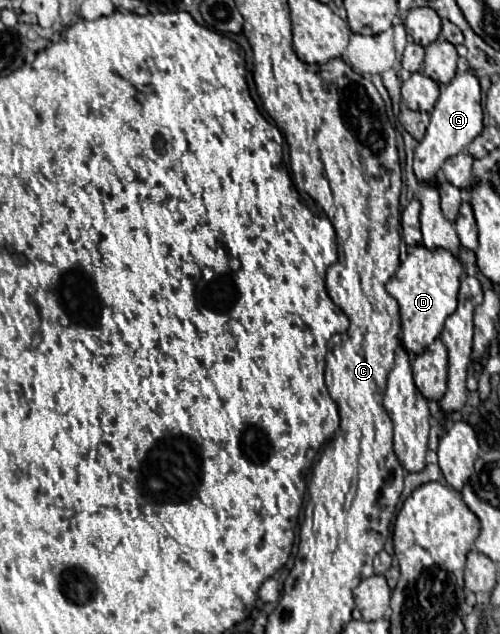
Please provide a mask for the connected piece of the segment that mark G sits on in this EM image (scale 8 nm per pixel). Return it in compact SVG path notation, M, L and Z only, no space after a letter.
M467 69L465 73L457 73L449 85L441 87L441 95L431 113L431 123L427 127L427 133L415 149L415 159L413 159L415 177L421 183L437 187L437 173L443 167L445 159L451 155L463 153L467 145L481 133L481 129L483 129L481 89L479 89L477 77Z

